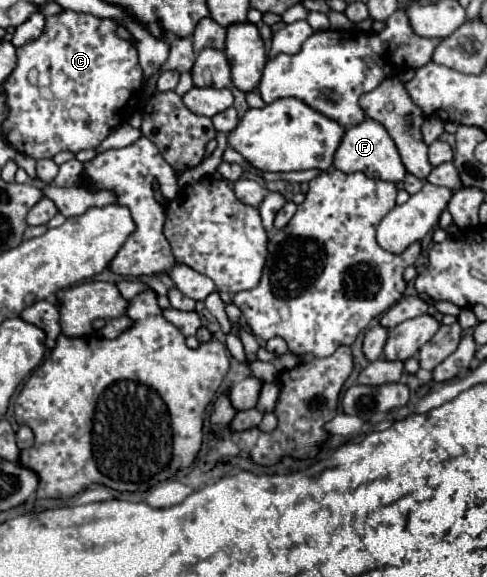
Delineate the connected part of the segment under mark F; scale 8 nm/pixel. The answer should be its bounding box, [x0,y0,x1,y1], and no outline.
[334,118,406,182]

